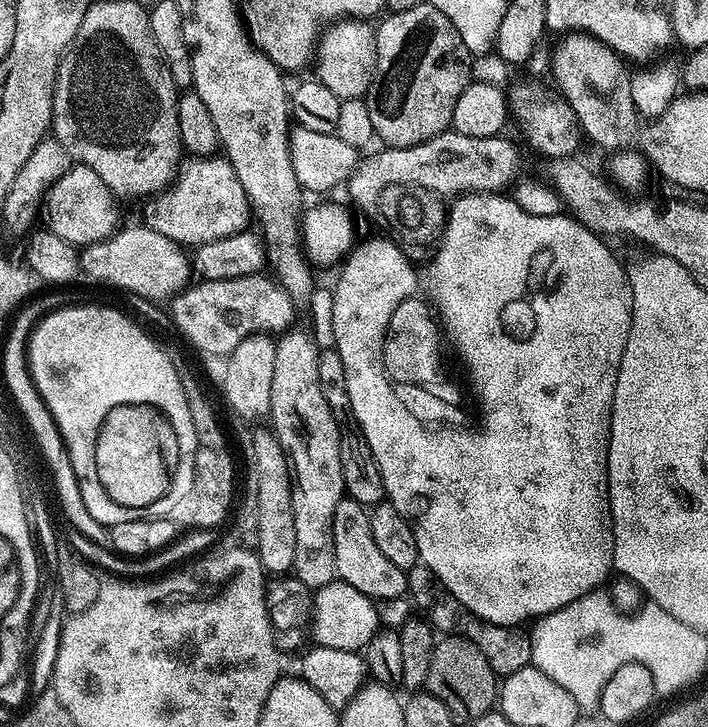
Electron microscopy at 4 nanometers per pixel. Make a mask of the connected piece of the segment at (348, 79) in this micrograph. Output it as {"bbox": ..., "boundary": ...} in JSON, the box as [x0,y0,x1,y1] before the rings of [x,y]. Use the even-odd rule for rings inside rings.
{"bbox":[314,18,376,101],"boundary":[[[344,18],[339,22],[333,23],[331,27],[329,27],[327,31],[319,37],[318,43],[315,45],[314,68],[315,64],[315,79],[320,80],[322,82],[322,86],[326,86],[327,89],[334,90],[334,94],[338,94],[340,101],[361,99],[361,97],[367,93],[369,86],[372,85],[372,76],[376,72],[375,27],[373,27],[371,23],[365,22],[360,18]]]}

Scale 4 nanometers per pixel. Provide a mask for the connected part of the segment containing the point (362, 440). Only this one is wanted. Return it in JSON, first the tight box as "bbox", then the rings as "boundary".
{"bbox":[318,346,385,506],"boundary":[[[324,346],[320,349],[318,382],[322,386],[323,396],[326,397],[326,406],[330,406],[330,414],[334,414],[334,422],[340,431],[342,478],[347,499],[356,500],[365,506],[379,504],[385,499],[382,474],[370,450],[370,442],[366,442],[366,434],[362,434],[358,418],[354,418],[354,406],[350,406],[350,390],[346,390],[346,366],[342,366],[342,358],[337,354],[335,347]]]}

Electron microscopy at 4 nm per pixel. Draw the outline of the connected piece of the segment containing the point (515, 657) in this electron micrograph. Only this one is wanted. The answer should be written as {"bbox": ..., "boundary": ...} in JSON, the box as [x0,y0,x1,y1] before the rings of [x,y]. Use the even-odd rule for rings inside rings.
{"bbox":[407,564,532,678],"boundary":[[[415,564],[407,573],[408,587],[411,595],[416,595],[417,602],[428,604],[433,599],[432,605],[429,606],[428,613],[426,613],[433,629],[440,634],[461,636],[470,642],[474,642],[474,646],[478,646],[478,650],[482,650],[486,662],[490,662],[490,670],[494,670],[497,678],[509,676],[514,674],[514,670],[522,670],[531,665],[532,638],[523,627],[511,624],[495,624],[482,619],[480,616],[475,616],[470,609],[462,606],[462,602],[458,602],[458,598],[449,596],[443,590],[438,591],[438,584],[432,571],[424,564]]]}

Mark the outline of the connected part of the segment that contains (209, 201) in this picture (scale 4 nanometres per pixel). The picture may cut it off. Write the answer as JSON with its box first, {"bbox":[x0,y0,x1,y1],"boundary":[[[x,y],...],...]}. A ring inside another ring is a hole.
{"bbox":[147,154,249,246],"boundary":[[[220,154],[211,158],[189,159],[181,167],[171,187],[159,193],[151,204],[147,227],[153,228],[158,234],[166,234],[166,238],[181,246],[214,242],[249,227],[248,195],[242,182],[238,182],[238,174],[234,174],[232,163]]]}

